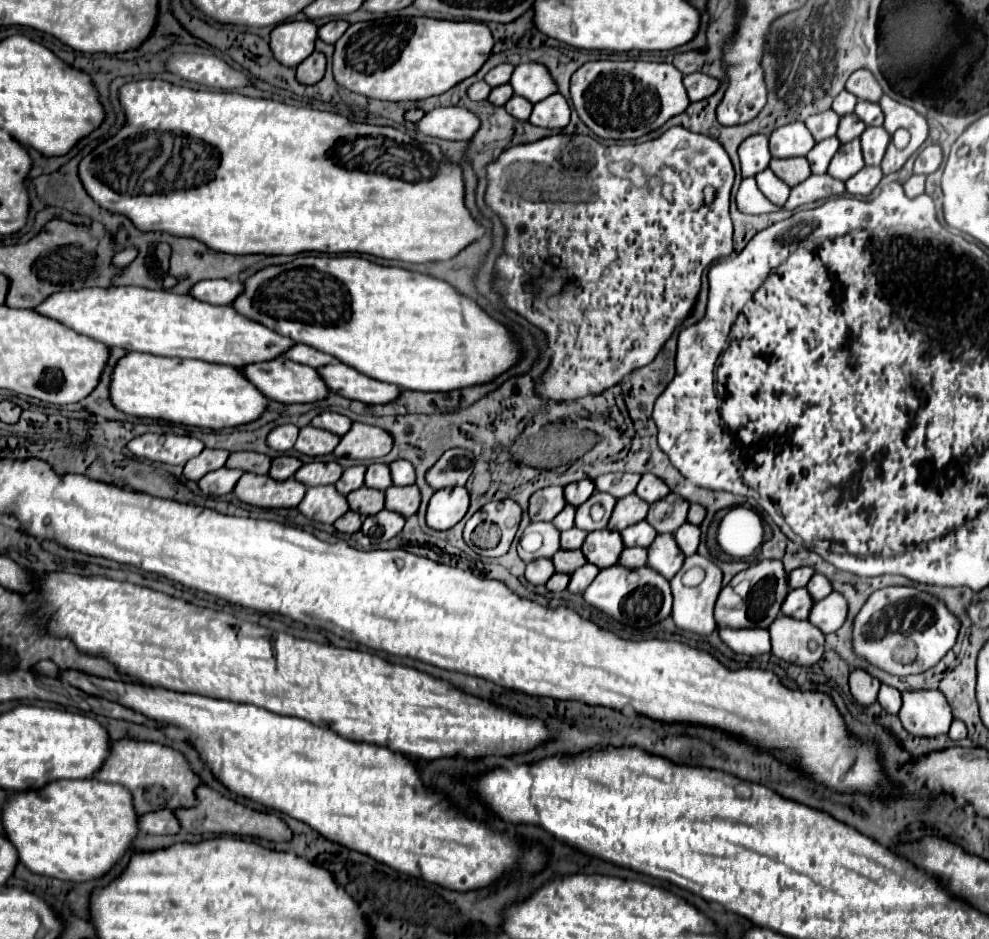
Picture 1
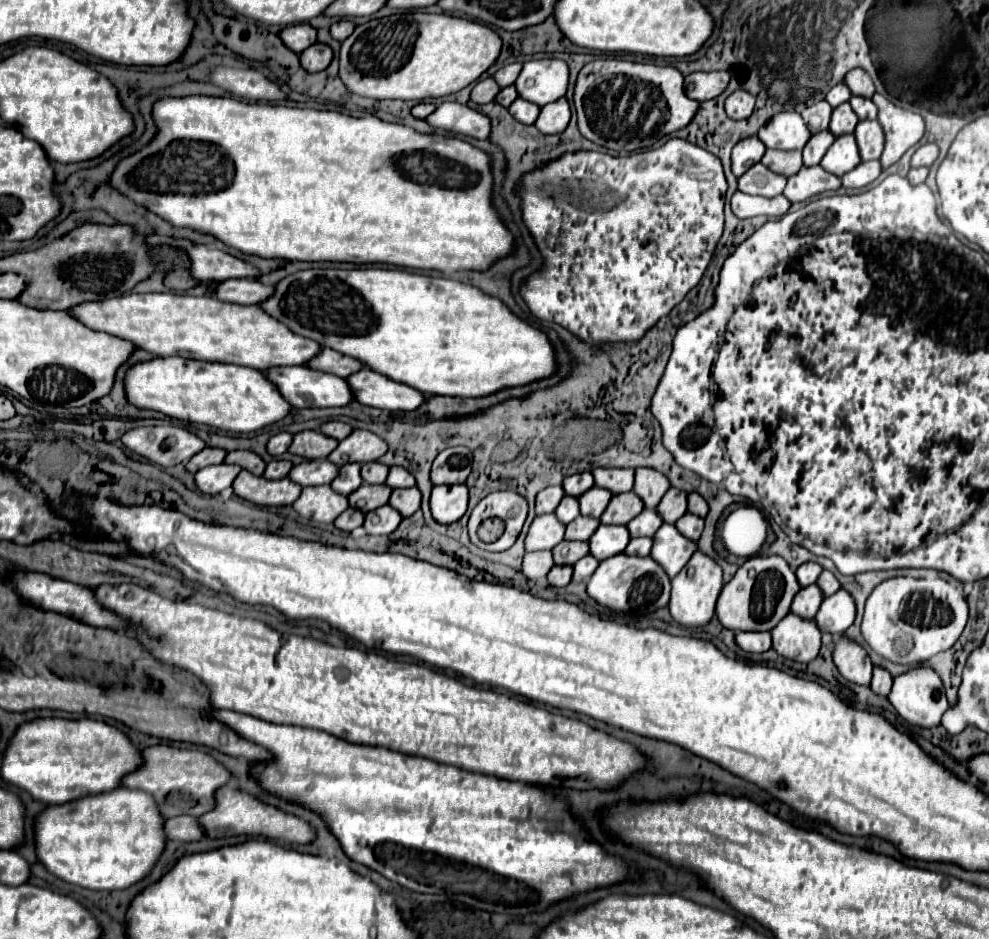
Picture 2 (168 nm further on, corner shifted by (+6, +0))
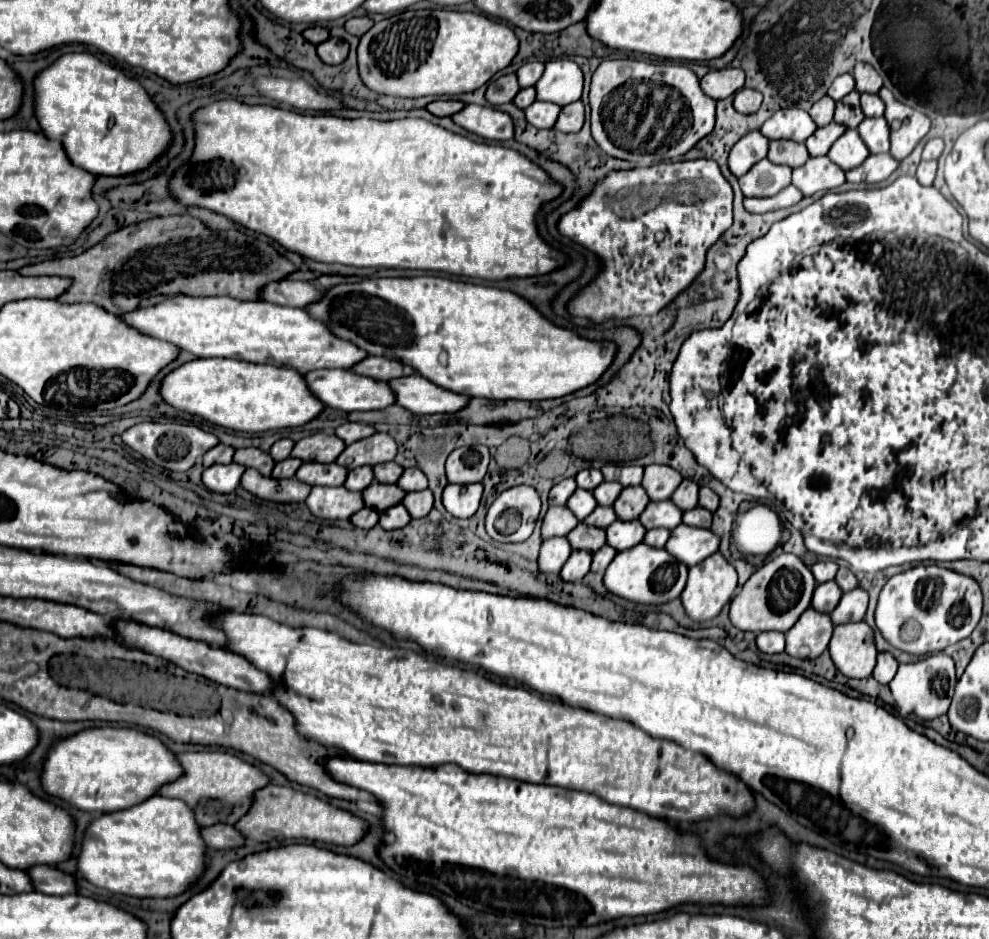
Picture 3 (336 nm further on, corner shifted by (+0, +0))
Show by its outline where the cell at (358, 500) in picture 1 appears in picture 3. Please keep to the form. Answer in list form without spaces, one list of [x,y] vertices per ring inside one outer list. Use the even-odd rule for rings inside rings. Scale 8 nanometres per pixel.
[[[373,482],[369,488],[363,490],[363,500],[367,508],[375,508],[377,512],[385,512],[387,508],[399,504],[405,492],[397,484],[379,484]]]

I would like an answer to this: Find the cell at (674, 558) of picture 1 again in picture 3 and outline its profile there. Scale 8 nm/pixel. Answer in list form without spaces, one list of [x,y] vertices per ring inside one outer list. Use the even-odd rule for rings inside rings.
[[[679,524],[671,530],[665,550],[691,568],[719,550],[719,536],[713,536],[705,528]]]

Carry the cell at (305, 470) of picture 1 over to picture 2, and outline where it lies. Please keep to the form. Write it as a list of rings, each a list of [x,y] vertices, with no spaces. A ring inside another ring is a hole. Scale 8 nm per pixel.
[[[309,460],[293,466],[289,478],[301,486],[319,486],[319,484],[331,484],[337,472],[339,468],[329,460]]]

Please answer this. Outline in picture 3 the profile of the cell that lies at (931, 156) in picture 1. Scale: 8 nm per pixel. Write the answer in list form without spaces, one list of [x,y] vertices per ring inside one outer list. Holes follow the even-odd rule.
[[[931,138],[925,148],[923,148],[923,160],[937,160],[943,152],[943,140],[941,138]]]

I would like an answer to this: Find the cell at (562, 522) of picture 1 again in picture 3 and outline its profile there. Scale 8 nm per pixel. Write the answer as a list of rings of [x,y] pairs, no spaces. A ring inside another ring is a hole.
[[[577,488],[571,496],[571,500],[567,500],[567,508],[579,518],[579,520],[585,520],[597,506],[597,500],[593,498],[593,492],[589,490],[581,490]]]

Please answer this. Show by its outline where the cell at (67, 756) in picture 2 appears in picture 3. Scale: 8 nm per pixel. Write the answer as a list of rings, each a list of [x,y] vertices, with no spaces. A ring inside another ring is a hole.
[[[101,726],[55,742],[45,760],[41,784],[51,796],[81,810],[117,812],[119,808],[131,808],[131,804],[147,800],[147,796],[155,796],[159,784],[171,784],[179,776],[183,776],[183,768],[179,768],[179,760],[175,760],[175,754],[161,738],[137,728]]]

